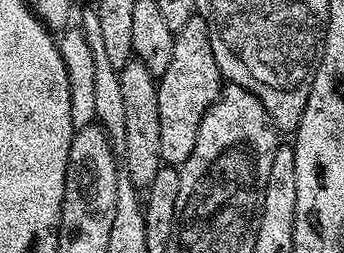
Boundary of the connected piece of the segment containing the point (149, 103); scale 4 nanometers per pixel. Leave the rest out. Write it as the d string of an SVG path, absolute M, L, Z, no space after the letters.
M132 58L124 68L119 69L121 95L125 97L125 154L121 157L125 171L131 175L136 185L147 186L161 167L161 114L157 111L157 77L149 74L145 62Z

